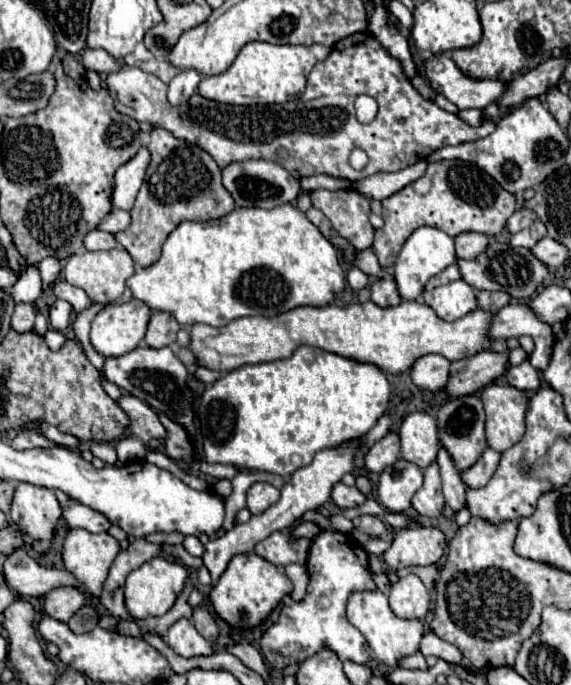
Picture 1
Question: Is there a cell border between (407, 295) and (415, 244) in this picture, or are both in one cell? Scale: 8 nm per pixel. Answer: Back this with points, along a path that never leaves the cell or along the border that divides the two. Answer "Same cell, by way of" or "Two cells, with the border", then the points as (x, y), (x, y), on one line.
Same cell, by way of (410, 271)

